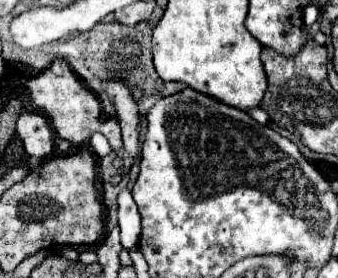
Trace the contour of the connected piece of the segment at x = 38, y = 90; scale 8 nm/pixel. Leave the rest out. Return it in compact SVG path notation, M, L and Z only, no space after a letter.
M55 59L45 71L41 71L37 77L27 81L27 103L33 110L37 110L49 117L51 127L61 139L67 139L72 145L78 146L91 139L93 133L103 133L107 141L111 143L115 153L121 153L123 141L121 141L121 129L117 121L101 117L101 103L97 95L81 85L83 81L73 73L67 61Z

